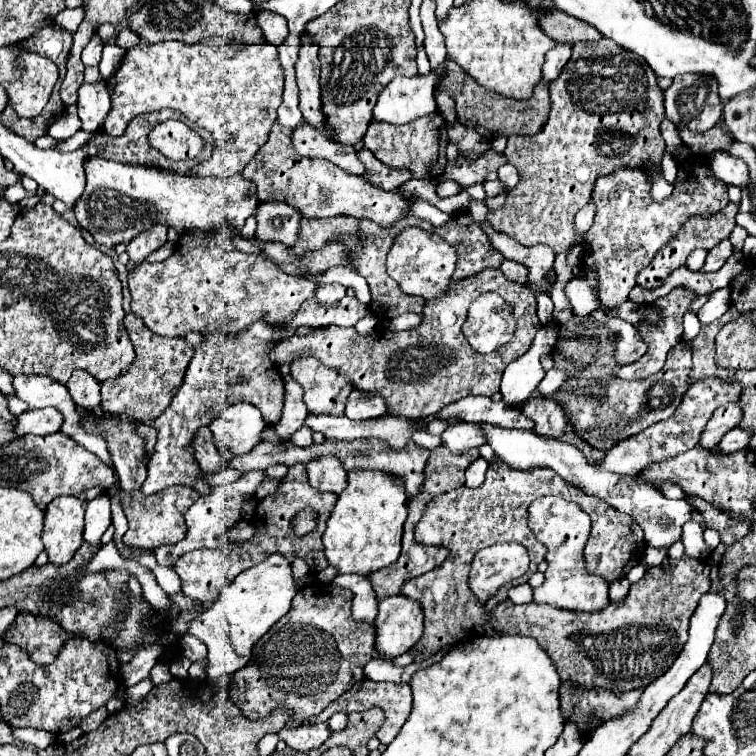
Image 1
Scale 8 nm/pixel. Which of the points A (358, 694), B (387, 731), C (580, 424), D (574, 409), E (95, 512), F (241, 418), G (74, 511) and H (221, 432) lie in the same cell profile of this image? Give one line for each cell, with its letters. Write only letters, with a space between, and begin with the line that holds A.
A B
C D
E
F H
G

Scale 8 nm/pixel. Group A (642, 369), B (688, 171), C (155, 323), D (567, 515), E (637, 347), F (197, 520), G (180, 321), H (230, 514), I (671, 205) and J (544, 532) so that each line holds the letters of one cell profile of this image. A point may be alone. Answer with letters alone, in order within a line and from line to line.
A
B I
C G
D J
E
F H

